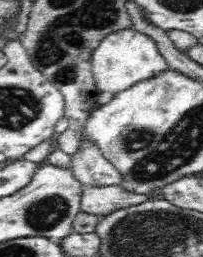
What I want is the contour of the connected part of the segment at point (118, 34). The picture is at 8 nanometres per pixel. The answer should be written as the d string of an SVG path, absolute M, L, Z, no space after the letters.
M124 28L109 33L97 45L90 61L93 80L98 92L113 93L113 96L168 68L168 62L157 48L155 40L133 28Z

